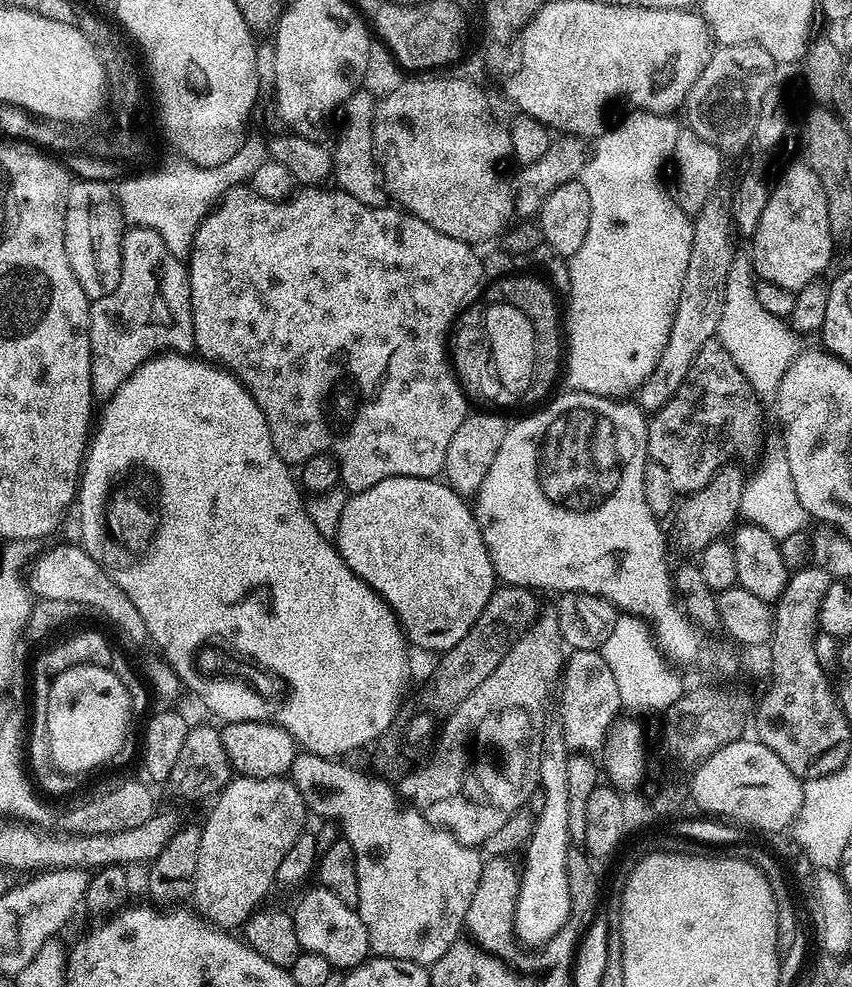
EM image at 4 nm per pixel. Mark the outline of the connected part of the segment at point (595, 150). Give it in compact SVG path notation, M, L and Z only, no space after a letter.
M632 110L629 116L620 125L609 127L603 136L591 145L590 155L585 159L584 169L581 170L578 179L586 186L586 194L590 194L590 230L586 230L586 239L582 242L574 255L567 261L570 272L570 292L566 296L566 348L576 352L568 360L572 369L568 372L567 387L574 392L585 392L586 394L598 394L599 396L617 397L618 372L630 372L628 384L634 390L632 372L645 372L650 374L666 346L666 338L670 338L670 326L674 318L674 310L678 306L678 294L682 294L682 278L686 278L686 262L690 262L690 242L692 241L693 217L684 213L677 206L673 193L664 189L660 181L660 171L664 163L673 159L676 143L682 131L682 124L675 120L675 115L649 110Z

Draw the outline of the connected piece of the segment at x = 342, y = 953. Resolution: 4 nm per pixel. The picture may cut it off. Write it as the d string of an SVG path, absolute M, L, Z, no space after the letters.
M319 886L312 887L303 893L305 896L297 902L296 908L291 909L294 934L298 934L301 949L305 952L322 954L322 958L329 960L333 969L357 968L370 956L366 926L359 912L355 908L346 906L346 902L338 898L338 894L330 894L330 890Z

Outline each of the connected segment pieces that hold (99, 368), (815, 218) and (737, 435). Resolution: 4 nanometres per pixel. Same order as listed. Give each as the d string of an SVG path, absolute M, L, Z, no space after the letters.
M132 226L122 242L122 278L108 296L91 301L90 350L92 351L92 391L107 398L125 384L146 361L157 354L188 354L195 349L194 318L190 282L185 261L176 256L154 230Z
M806 162L792 164L780 176L780 181L771 185L766 210L762 210L762 218L758 221L758 230L750 237L752 252L752 271L766 282L774 282L774 286L782 286L791 292L799 292L808 284L819 281L820 276L828 268L832 260L832 243L834 237L830 230L830 214L826 210L826 194L822 190L822 182L818 182L818 174Z
M713 338L694 354L694 362L686 374L684 381L661 408L651 413L648 420L648 455L651 463L660 464L662 470L670 477L670 486L678 494L691 494L702 490L714 478L714 474L726 461L737 452L740 456L752 456L760 444L760 403L756 392L734 366L734 358L730 358L730 350L722 346L719 338Z

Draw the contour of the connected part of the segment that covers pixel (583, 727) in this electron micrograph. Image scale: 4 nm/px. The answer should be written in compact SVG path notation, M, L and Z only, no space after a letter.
M573 651L567 657L562 669L562 688L563 684L564 720L562 719L562 727L568 747L576 754L595 754L594 752L598 751L600 747L603 749L609 743L610 733L613 731L612 723L615 722L616 715L622 712L622 705L618 698L618 686L614 682L614 673L611 672L610 666L606 666L606 658L601 656L599 651Z

